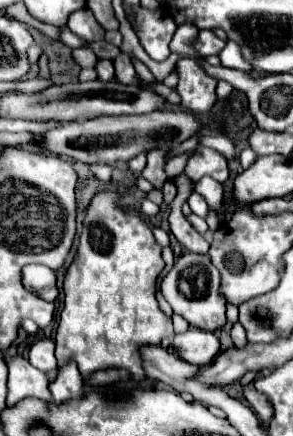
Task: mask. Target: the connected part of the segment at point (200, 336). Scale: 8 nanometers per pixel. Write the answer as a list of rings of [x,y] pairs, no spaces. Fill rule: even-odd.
[[[190,328],[188,332],[174,336],[174,348],[178,356],[184,358],[188,364],[202,366],[214,360],[220,350],[220,342],[212,332]]]

